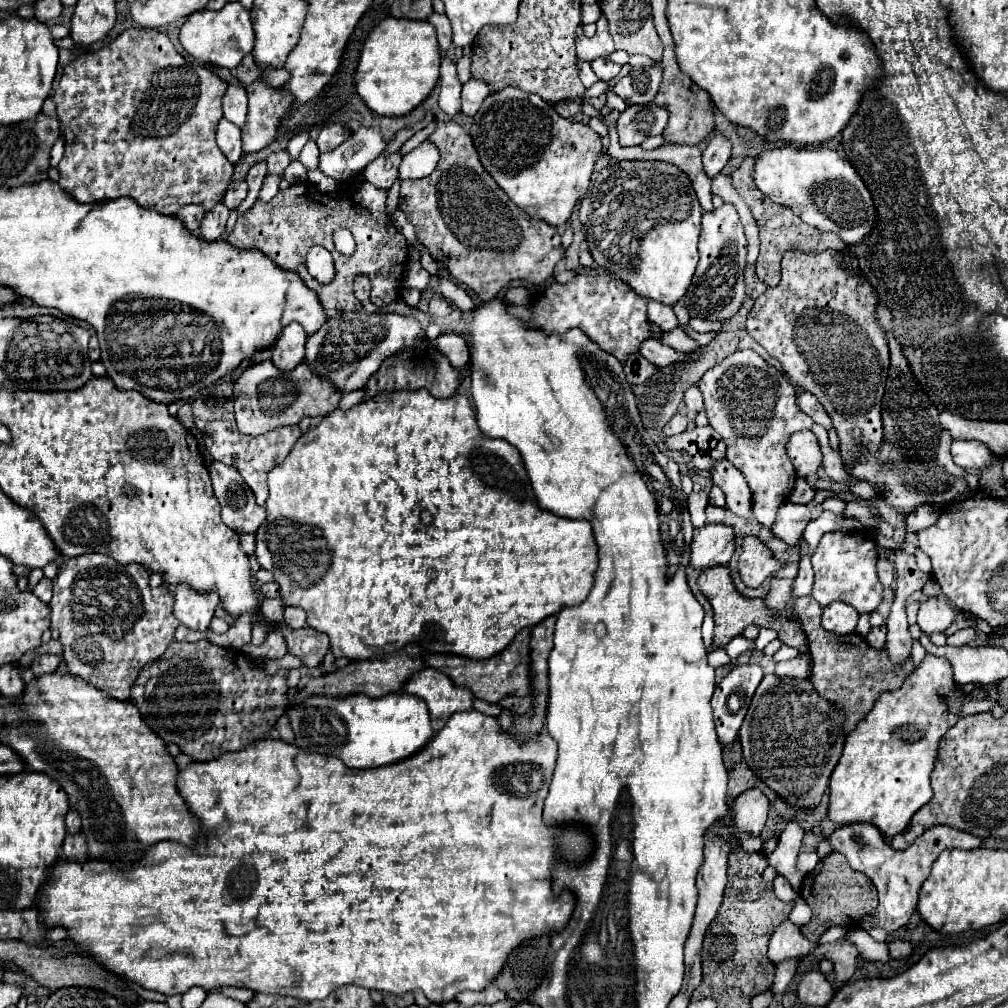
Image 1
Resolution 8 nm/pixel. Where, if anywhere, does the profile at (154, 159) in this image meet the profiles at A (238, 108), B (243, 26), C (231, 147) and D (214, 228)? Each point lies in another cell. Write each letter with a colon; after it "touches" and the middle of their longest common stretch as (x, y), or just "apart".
A: touches (221, 100)
B: touches (197, 61)
C: touches (219, 147)
D: touches (213, 207)

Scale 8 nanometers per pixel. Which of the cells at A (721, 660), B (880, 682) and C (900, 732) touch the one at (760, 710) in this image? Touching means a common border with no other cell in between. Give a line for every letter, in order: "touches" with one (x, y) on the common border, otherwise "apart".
A: apart
B: touches (831, 701)
C: touches (838, 760)

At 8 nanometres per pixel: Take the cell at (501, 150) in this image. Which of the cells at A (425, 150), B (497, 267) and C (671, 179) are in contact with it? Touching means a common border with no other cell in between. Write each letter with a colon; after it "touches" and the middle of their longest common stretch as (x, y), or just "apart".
A: apart
B: touches (501, 188)
C: touches (587, 188)

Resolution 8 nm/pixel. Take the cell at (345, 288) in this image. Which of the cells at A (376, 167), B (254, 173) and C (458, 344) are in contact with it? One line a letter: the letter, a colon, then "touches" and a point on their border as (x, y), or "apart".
A: touches (372, 185)
B: touches (249, 208)
C: apart

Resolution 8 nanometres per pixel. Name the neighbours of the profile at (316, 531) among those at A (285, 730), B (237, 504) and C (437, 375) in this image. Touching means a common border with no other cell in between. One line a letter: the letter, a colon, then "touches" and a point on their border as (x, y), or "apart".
A: apart
B: touches (263, 520)
C: touches (412, 389)

